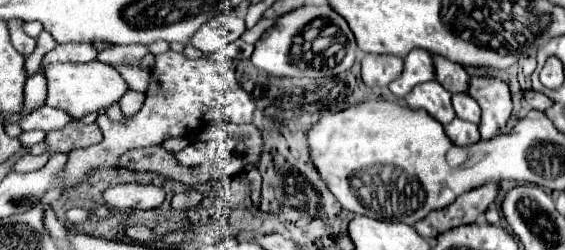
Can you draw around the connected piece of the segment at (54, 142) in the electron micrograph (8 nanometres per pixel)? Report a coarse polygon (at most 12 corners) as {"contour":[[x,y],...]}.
{"contour":[[72,121],[46,135],[46,153],[70,153],[103,140],[96,123]]}

